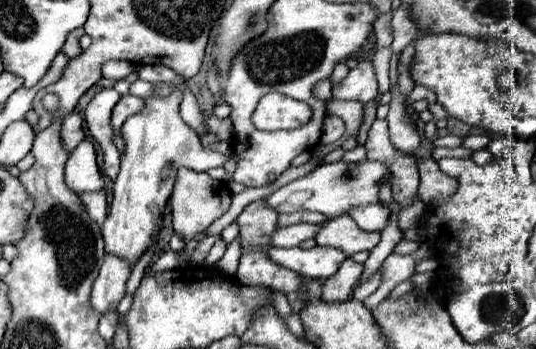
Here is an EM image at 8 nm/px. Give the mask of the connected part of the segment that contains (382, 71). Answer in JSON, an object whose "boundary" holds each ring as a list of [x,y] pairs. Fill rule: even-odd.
{"boundary":[[[381,47],[375,51],[373,57],[373,67],[377,73],[377,81],[379,81],[379,93],[387,93],[389,91],[389,61],[391,61],[391,47]]]}

